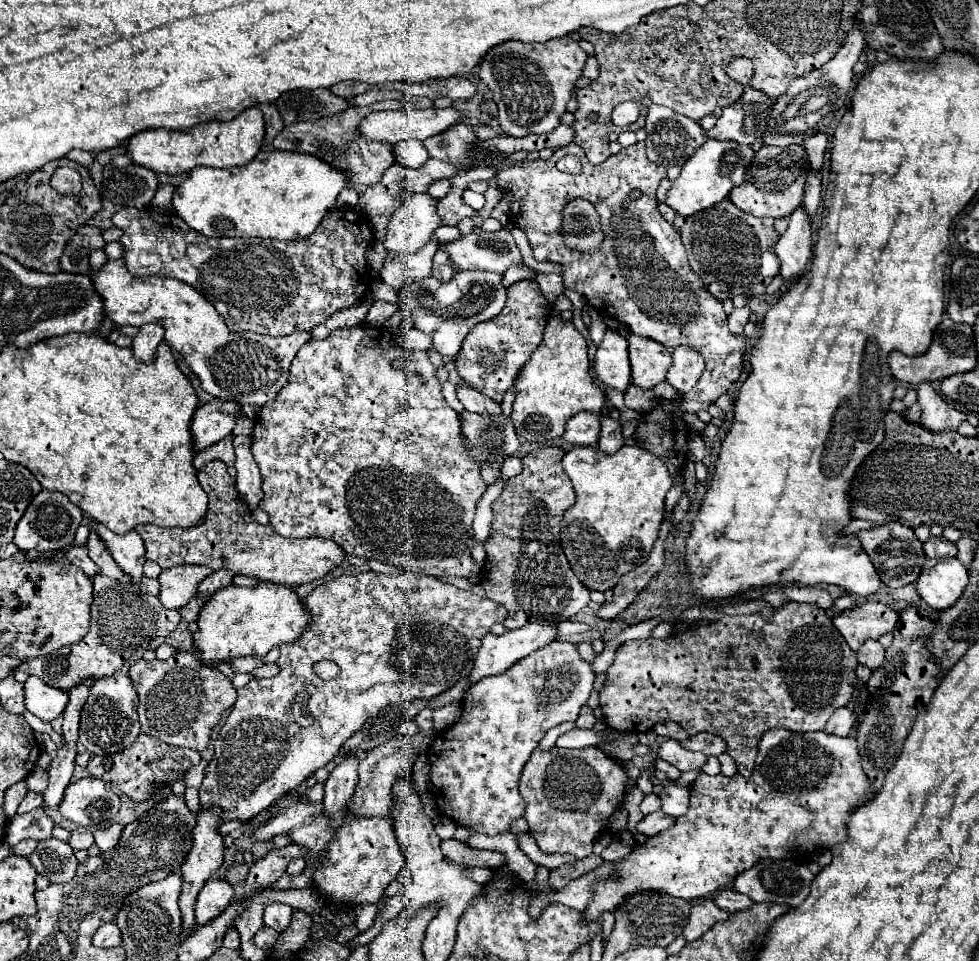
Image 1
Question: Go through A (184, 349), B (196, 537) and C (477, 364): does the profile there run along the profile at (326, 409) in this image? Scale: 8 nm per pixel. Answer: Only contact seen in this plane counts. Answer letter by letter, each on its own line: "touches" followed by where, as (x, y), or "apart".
A: touches (289, 374)
B: touches (307, 537)
C: apart

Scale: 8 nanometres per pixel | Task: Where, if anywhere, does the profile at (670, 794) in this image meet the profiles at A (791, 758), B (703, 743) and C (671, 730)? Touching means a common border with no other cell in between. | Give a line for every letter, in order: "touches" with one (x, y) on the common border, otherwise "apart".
A: touches (688, 804)
B: apart
C: apart

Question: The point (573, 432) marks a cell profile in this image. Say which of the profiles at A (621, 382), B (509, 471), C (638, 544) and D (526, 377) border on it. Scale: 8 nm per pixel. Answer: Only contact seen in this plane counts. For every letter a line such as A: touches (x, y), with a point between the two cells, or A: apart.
A: apart
B: apart
C: touches (584, 445)
D: touches (574, 415)

